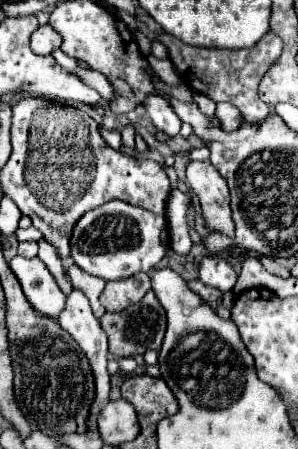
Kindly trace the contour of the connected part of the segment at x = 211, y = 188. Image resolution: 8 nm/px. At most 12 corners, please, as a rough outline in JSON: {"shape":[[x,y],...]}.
{"shape":[[208,160],[190,162],[186,180],[204,226],[234,238],[228,184]]}

